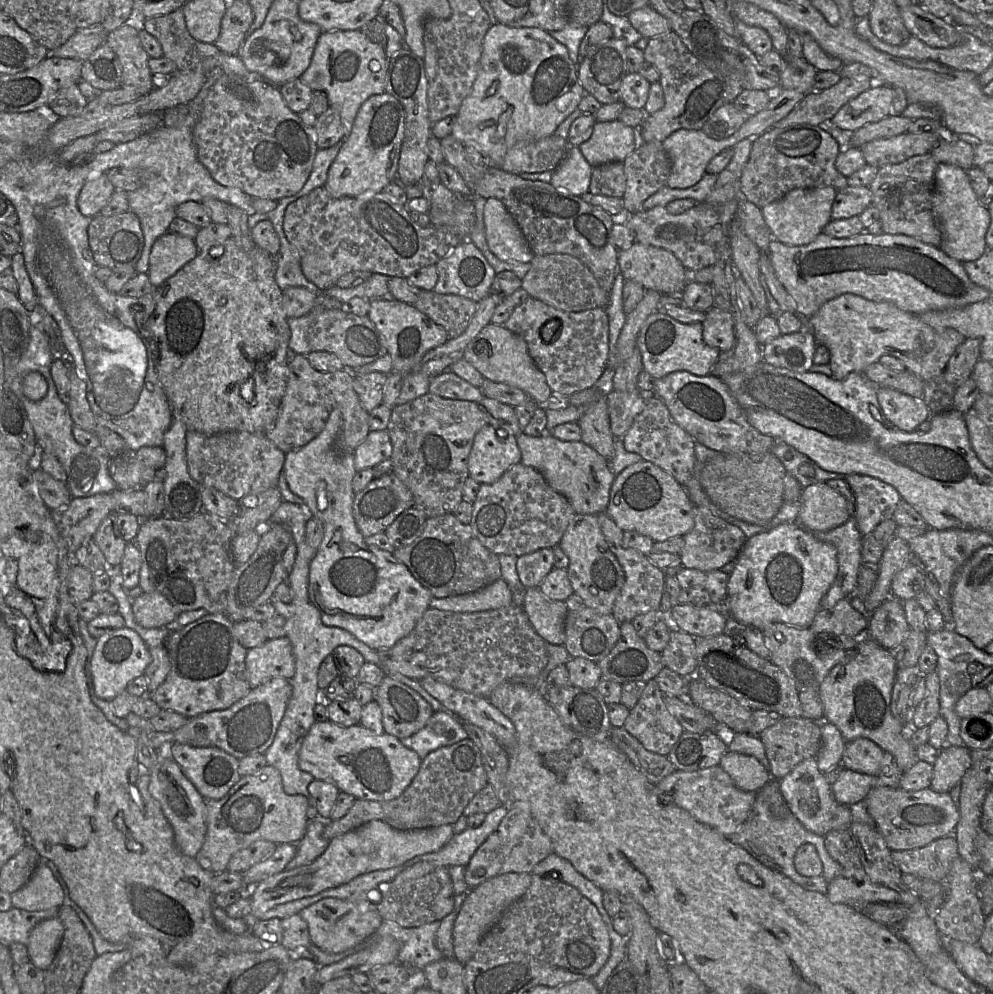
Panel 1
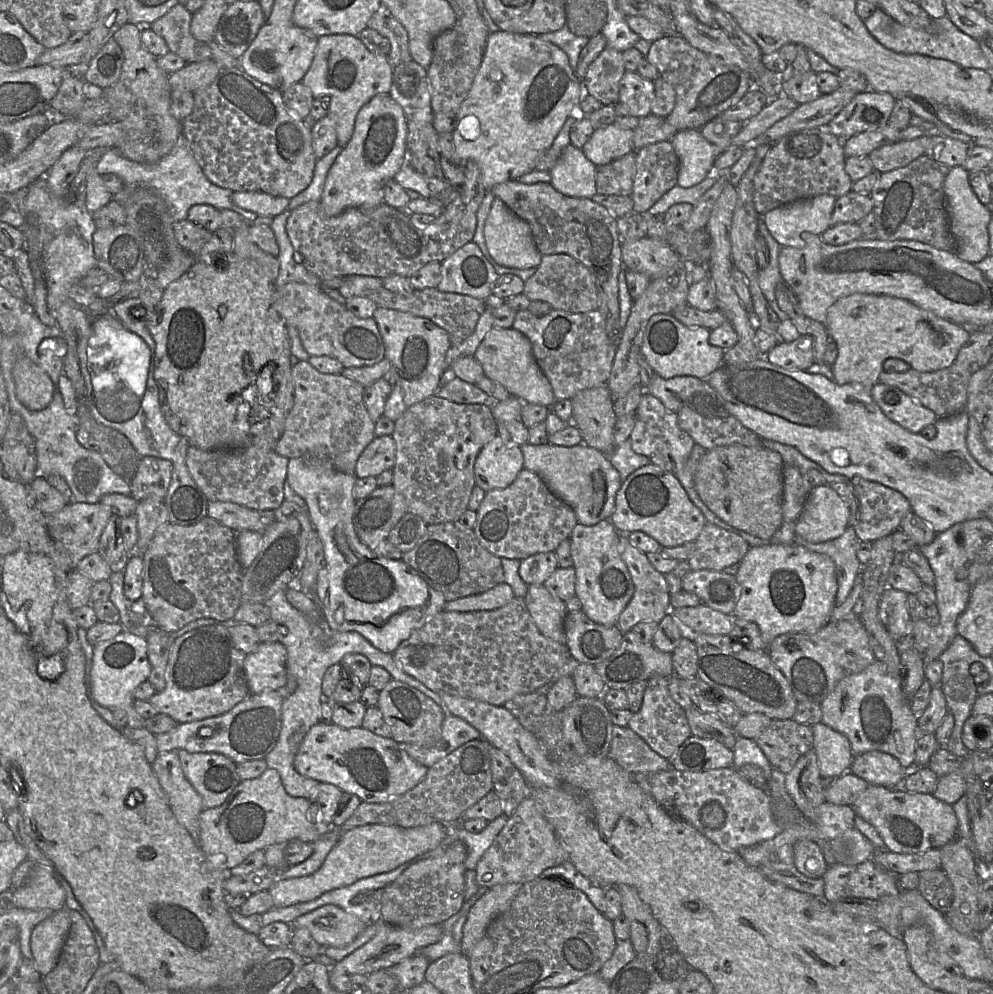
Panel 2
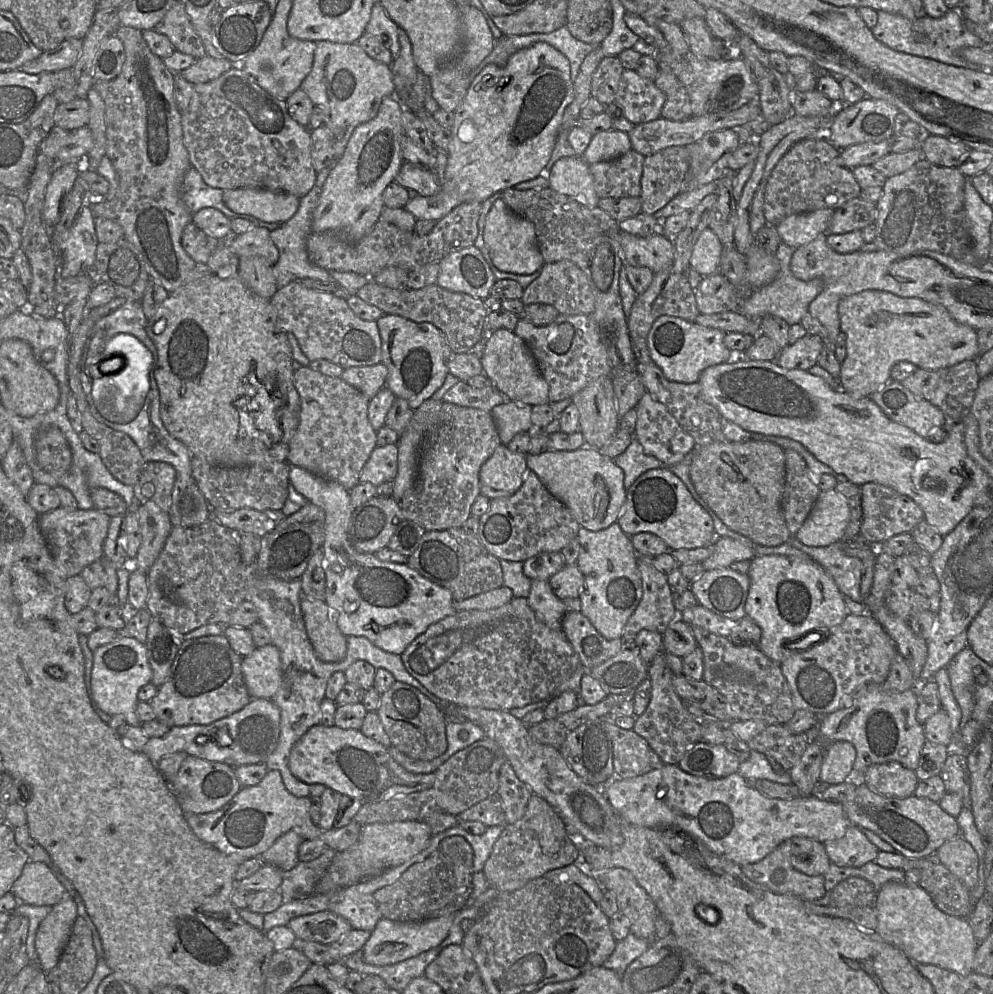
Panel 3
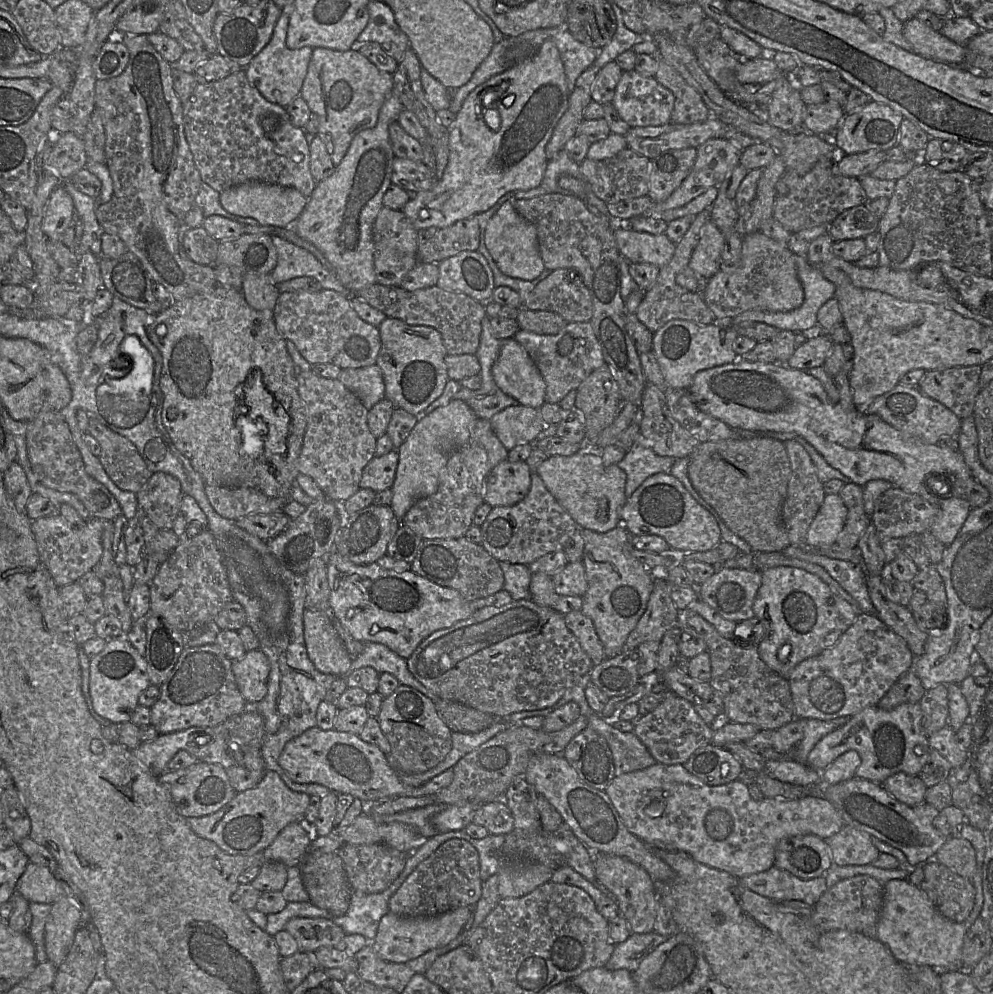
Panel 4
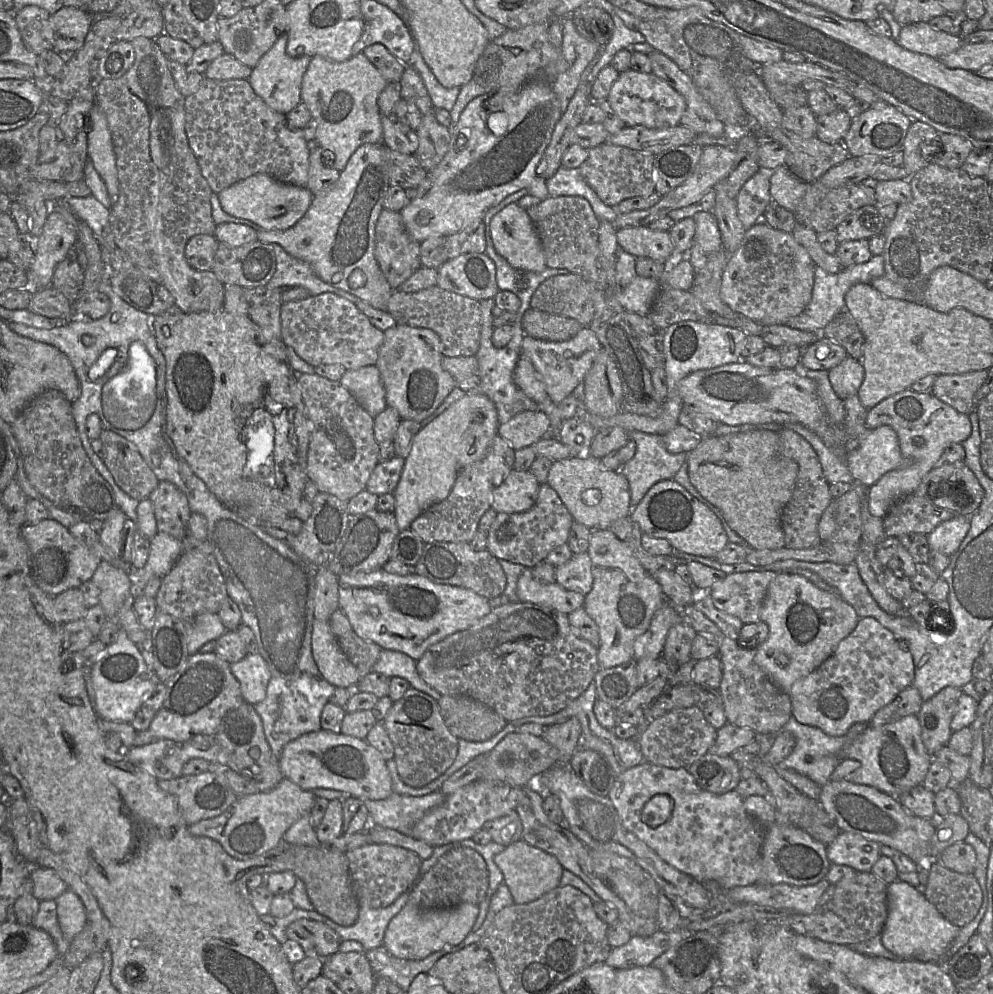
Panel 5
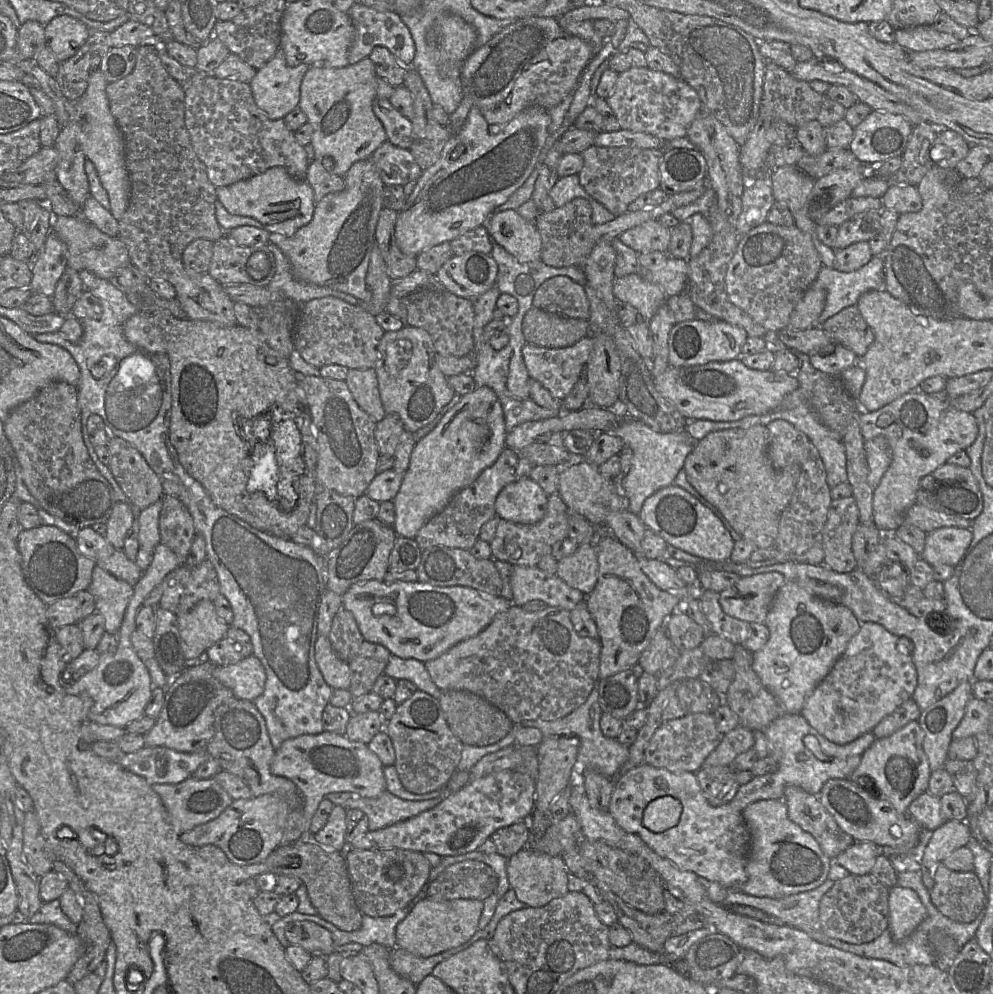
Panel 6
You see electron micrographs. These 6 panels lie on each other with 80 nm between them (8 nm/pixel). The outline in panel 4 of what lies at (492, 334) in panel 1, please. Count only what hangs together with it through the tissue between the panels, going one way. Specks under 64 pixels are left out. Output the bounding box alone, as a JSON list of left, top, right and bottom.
[492,337,546,410]

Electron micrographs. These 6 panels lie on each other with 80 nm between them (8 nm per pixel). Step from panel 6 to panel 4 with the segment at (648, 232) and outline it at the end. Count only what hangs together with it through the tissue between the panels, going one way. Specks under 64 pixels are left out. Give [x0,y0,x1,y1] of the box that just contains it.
[615,223,675,267]

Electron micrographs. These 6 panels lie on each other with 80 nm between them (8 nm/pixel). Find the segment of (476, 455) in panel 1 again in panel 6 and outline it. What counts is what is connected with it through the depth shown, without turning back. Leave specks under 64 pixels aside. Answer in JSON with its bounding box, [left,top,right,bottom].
[496,477,548,523]

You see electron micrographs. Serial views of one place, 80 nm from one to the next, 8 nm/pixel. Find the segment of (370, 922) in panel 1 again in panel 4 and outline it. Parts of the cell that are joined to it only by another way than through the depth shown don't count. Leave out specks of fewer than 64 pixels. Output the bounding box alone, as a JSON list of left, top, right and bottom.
[285,918,346,953]

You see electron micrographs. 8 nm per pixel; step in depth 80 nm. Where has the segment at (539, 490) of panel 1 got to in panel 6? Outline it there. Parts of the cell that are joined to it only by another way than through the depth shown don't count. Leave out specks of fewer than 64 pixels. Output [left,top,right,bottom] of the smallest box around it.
[489,493,568,566]

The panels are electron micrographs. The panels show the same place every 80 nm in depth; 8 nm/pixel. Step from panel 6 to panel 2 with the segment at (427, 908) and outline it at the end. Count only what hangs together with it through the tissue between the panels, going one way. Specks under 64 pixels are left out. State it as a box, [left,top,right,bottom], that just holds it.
[329,924,443,975]

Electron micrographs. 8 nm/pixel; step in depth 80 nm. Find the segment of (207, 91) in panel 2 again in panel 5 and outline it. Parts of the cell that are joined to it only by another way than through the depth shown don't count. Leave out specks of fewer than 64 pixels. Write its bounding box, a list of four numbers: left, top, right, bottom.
[185,77,311,194]

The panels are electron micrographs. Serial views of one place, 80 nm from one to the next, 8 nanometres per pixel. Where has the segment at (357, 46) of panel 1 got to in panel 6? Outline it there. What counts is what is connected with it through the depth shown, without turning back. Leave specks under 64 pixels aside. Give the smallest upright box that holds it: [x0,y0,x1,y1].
[299,57,387,177]

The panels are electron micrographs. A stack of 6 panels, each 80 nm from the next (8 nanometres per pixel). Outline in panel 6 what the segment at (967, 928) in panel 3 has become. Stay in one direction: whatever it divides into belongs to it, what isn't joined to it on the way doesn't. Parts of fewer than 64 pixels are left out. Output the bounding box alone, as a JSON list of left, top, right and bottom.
[888,885,927,941]

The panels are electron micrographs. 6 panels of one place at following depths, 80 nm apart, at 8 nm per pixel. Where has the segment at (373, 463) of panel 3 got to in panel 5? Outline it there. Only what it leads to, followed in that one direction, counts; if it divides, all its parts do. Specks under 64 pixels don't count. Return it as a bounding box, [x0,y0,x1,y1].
[368,456,404,497]

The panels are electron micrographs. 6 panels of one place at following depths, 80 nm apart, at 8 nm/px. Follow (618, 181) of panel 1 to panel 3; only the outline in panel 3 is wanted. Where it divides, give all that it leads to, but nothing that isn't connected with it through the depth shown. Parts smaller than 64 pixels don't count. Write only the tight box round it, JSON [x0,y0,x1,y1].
[590,149,645,197]

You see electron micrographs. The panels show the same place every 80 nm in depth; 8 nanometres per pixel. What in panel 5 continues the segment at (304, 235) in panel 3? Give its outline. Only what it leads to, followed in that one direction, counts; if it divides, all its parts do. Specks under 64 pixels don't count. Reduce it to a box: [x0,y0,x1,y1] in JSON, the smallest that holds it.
[266,243,358,304]

